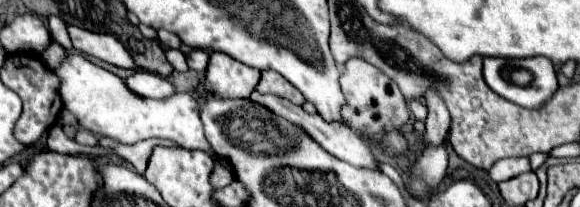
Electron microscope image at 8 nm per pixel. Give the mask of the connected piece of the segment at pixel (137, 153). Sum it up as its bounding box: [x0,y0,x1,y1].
[102,137,178,173]

